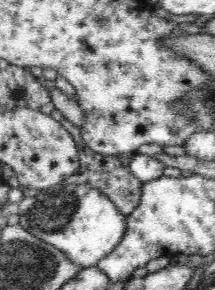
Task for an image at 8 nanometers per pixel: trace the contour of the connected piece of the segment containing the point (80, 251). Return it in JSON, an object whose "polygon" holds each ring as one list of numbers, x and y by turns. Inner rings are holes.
{"polygon":[[64,183,52,186,38,192,36,195,23,197,21,203,18,204,19,225,31,233,31,235,39,238,39,240,53,245,55,249,64,252,67,259,71,259,73,263,81,265,84,268,97,266,98,263,109,256,115,248,123,240,125,232,127,232,127,220,123,213,111,203,109,197,103,195,90,184,70,184]]}

